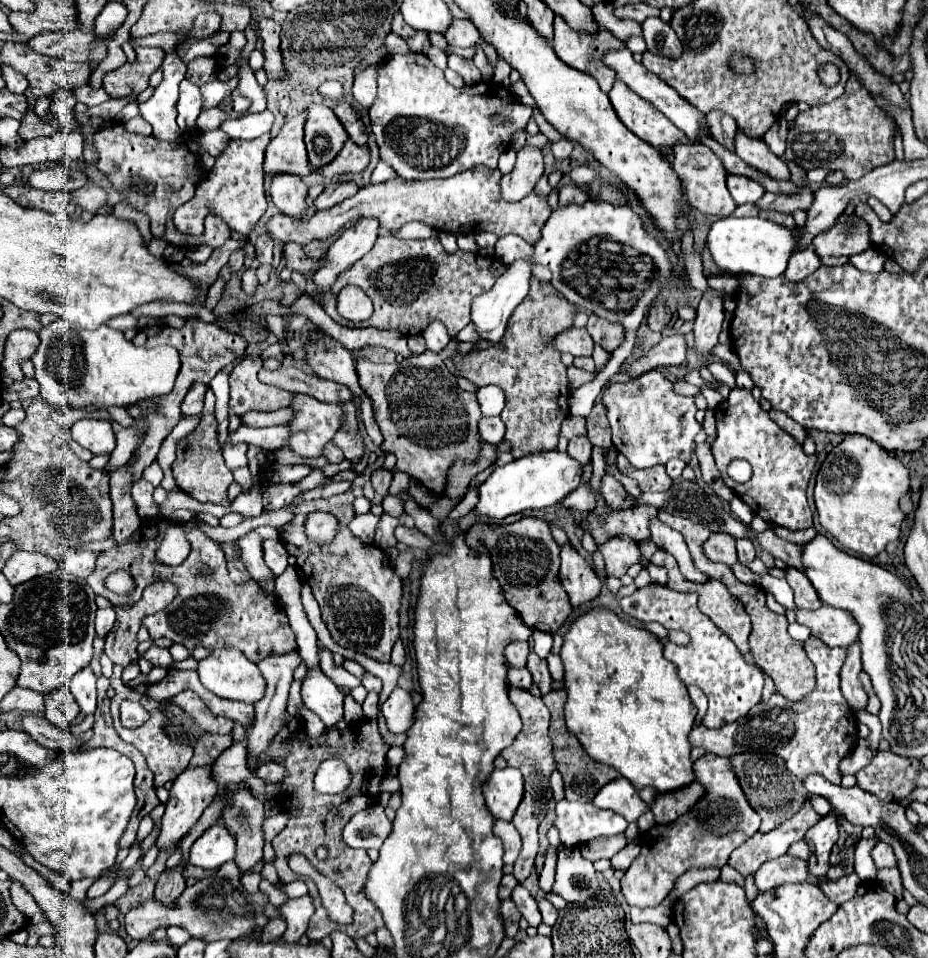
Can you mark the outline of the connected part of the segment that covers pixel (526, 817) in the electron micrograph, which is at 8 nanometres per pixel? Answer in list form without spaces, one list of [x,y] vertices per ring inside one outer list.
[[[511,687],[509,689],[509,697],[517,705],[517,709],[519,709],[519,715],[523,719],[523,729],[517,735],[515,743],[511,747],[507,747],[501,755],[507,759],[509,767],[519,769],[523,773],[523,779],[525,779],[525,795],[523,795],[521,807],[517,809],[517,813],[513,817],[513,825],[517,827],[517,831],[521,833],[521,839],[523,839],[523,849],[519,853],[519,859],[515,861],[513,875],[515,875],[515,879],[519,883],[523,883],[529,877],[531,869],[533,869],[535,855],[537,855],[537,849],[539,849],[539,837],[537,837],[539,821],[547,813],[547,801],[553,797],[551,787],[549,787],[549,775],[555,769],[555,761],[553,761],[553,753],[551,753],[551,739],[547,735],[547,729],[549,729],[549,709],[543,705],[541,699],[533,697],[529,691],[521,691],[521,689]]]

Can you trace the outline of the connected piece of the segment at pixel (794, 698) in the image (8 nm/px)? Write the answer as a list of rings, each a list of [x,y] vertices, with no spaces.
[[[659,511],[659,519],[663,523],[667,523],[669,527],[677,529],[683,533],[687,545],[689,545],[689,551],[691,551],[691,557],[693,557],[693,563],[699,571],[703,571],[707,577],[711,579],[719,579],[725,583],[725,587],[745,605],[749,617],[751,617],[751,635],[749,635],[749,649],[753,653],[753,659],[755,663],[775,681],[775,687],[777,687],[777,693],[781,697],[785,697],[789,703],[797,703],[797,701],[803,701],[815,687],[815,667],[811,663],[811,659],[807,657],[805,653],[805,645],[801,641],[795,641],[789,637],[787,633],[787,617],[783,615],[777,615],[773,613],[767,603],[765,603],[765,593],[759,585],[745,585],[741,581],[737,581],[737,577],[733,575],[733,571],[729,567],[725,567],[723,563],[713,563],[705,557],[703,553],[703,543],[705,539],[709,539],[711,531],[707,527],[701,527],[689,519],[681,519],[681,517],[675,517],[675,515],[669,515],[665,511]]]

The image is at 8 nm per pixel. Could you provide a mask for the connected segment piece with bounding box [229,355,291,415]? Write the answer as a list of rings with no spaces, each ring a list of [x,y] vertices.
[[[243,357],[229,375],[231,401],[229,411],[243,415],[247,411],[275,411],[289,405],[287,391],[279,387],[261,385],[257,373],[261,369],[261,357]]]

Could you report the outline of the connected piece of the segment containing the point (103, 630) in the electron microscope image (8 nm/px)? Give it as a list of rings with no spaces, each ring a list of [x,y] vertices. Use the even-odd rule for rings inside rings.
[[[113,607],[97,609],[95,629],[97,629],[97,635],[99,635],[99,637],[105,637],[105,635],[109,633],[109,629],[113,627],[113,623],[115,623],[115,611],[113,611]]]

